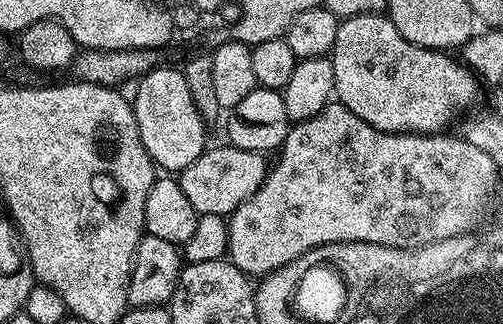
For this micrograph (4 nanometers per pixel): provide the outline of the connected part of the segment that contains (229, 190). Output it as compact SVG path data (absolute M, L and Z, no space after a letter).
M230 146L223 148L208 147L199 155L197 162L189 162L185 170L178 173L177 179L181 190L185 190L185 198L189 198L189 206L199 216L217 214L227 218L241 202L248 200L261 186L267 176L269 160L262 152L241 150Z

